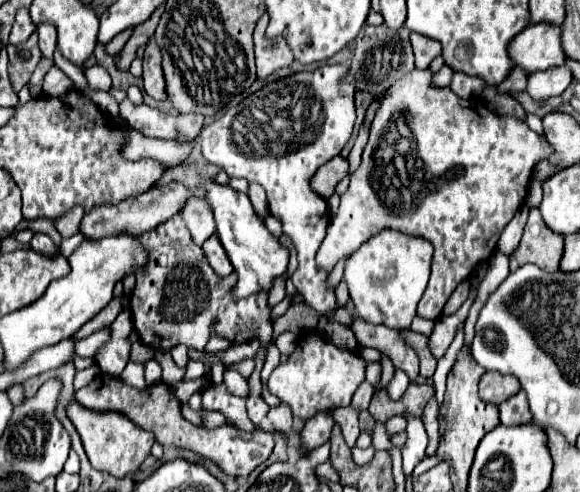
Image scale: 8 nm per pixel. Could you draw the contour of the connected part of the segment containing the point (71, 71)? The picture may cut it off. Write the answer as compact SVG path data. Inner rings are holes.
M56 48L54 52L54 63L69 78L71 78L73 82L75 82L75 88L77 88L77 90L87 90L87 82L85 82L83 71L81 71L68 60L66 60L59 52L58 48Z

